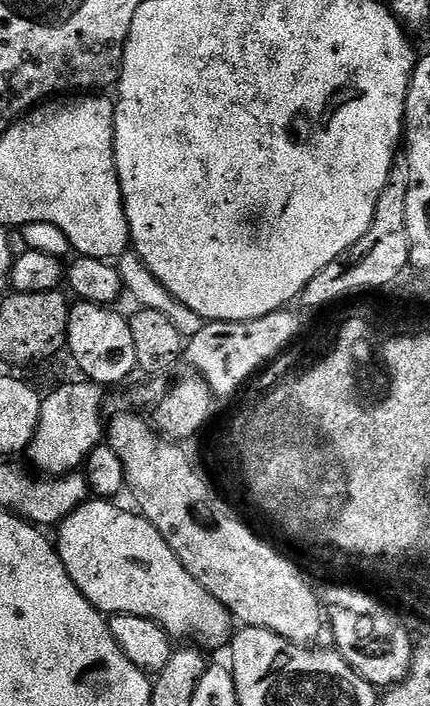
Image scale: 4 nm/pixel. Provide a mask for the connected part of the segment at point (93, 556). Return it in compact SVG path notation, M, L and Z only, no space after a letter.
M89 498L55 529L56 553L62 558L62 566L66 566L66 574L70 574L74 586L82 590L84 597L99 612L138 614L138 618L150 618L158 622L173 641L195 642L204 650L220 648L223 644L225 647L234 635L234 617L222 606L222 602L218 602L218 598L211 596L189 574L182 562L178 562L174 550L170 550L166 538L154 530L152 523L145 516L132 512L119 508L116 502L108 498Z

